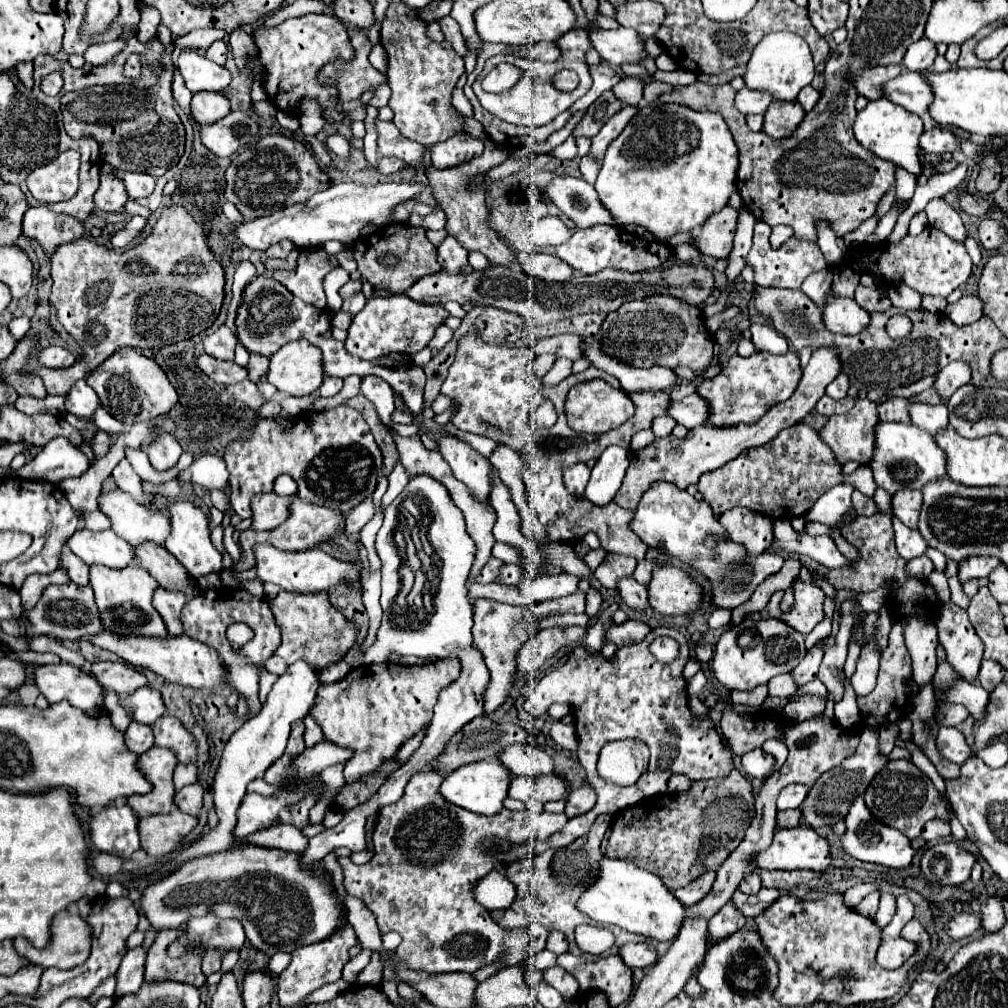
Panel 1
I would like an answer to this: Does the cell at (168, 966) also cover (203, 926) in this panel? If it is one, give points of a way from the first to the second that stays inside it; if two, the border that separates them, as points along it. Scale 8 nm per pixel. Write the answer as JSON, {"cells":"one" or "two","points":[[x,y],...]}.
{"cells":"two","points":[[183,929],[178,940],[168,948],[169,955],[177,958],[193,950]]}

